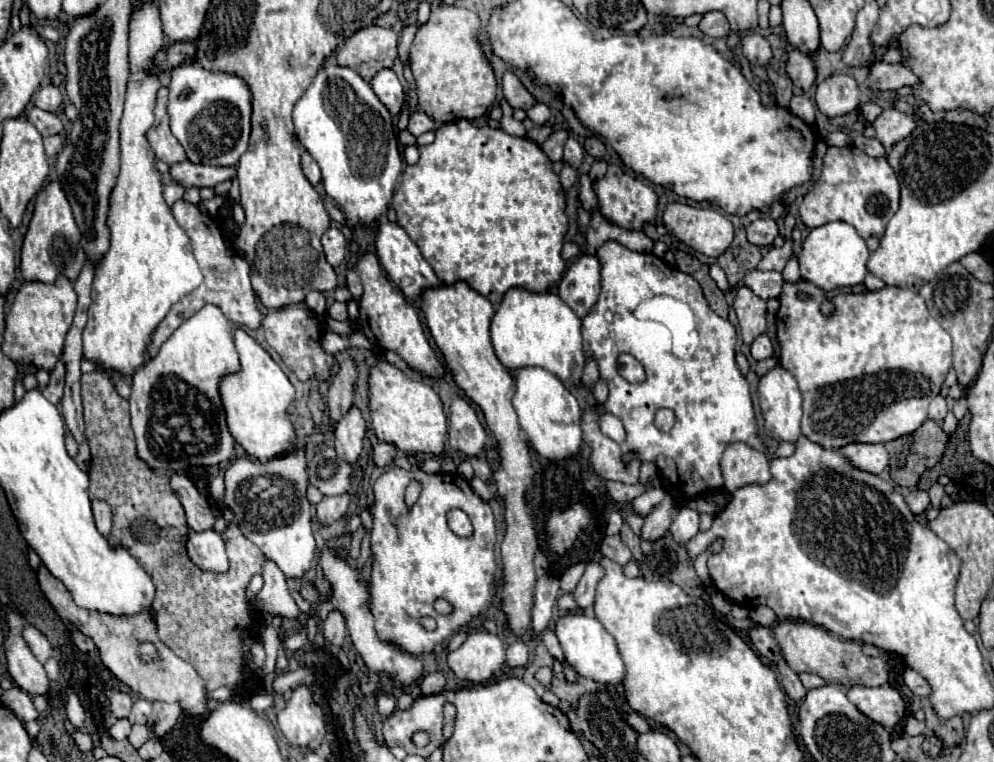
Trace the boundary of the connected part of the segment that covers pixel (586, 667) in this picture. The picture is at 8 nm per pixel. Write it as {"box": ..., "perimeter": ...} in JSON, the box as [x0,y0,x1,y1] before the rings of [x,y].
{"box":[555,613,625,685],"perimeter":[[[569,613],[559,617],[555,625],[555,635],[561,643],[567,663],[583,677],[591,677],[601,685],[617,685],[623,681],[625,667],[617,649],[613,635],[599,623],[599,619],[589,617],[585,613]]]}

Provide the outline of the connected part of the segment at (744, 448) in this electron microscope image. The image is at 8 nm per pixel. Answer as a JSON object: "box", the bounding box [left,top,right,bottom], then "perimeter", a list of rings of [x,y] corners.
{"box":[721,443,769,493],"perimeter":[[[731,443],[721,457],[721,475],[729,493],[749,483],[767,483],[769,459],[747,443]]]}

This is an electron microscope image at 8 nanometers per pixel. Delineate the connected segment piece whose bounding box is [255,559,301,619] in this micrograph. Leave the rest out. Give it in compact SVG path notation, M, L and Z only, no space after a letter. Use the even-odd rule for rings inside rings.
M265 559L261 575L265 579L265 585L255 597L259 609L269 613L269 615L273 615L273 617L299 619L301 611L299 611L297 603L293 601L293 597L289 595L287 579L281 573L281 569L271 559Z

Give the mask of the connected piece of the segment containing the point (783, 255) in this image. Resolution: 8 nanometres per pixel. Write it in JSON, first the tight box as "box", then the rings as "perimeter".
{"box":[757,214,796,271],"perimeter":[[[787,214],[784,217],[784,235],[785,243],[781,249],[775,249],[771,247],[771,251],[761,259],[761,263],[757,265],[759,269],[763,271],[783,271],[783,267],[787,265],[791,253],[793,253],[793,241],[792,241],[792,231],[793,227],[796,225],[796,219],[793,216]]]}

